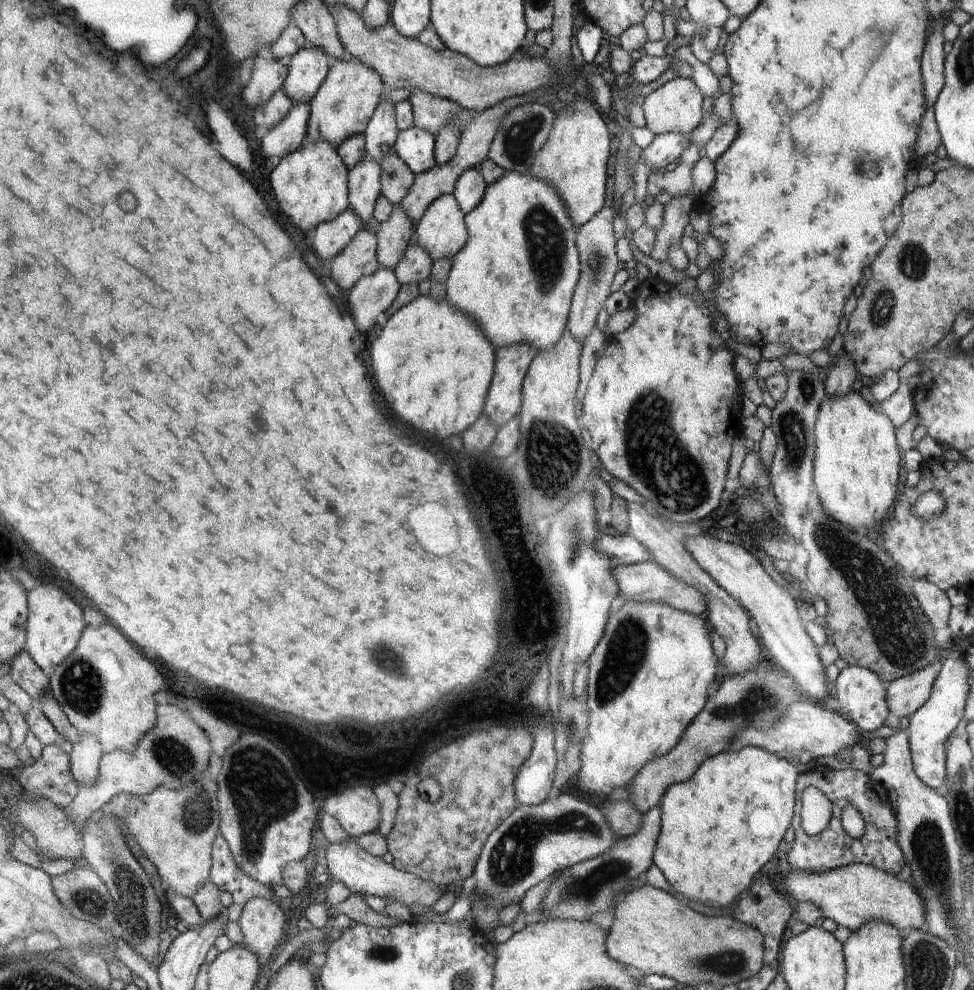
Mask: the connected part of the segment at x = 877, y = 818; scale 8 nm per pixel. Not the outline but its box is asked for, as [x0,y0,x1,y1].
[787,765,907,877]

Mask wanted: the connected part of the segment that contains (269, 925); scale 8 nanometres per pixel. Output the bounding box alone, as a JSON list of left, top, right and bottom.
[238,898,287,963]

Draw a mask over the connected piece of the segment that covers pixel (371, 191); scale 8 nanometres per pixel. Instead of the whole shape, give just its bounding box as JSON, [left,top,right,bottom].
[347,157,381,228]

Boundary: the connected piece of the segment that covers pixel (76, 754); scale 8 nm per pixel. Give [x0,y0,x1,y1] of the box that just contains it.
[69,732,103,784]

